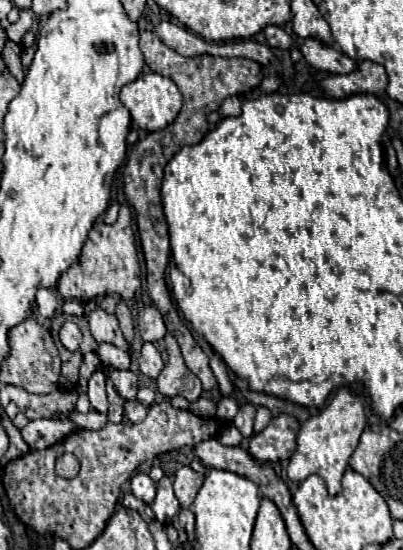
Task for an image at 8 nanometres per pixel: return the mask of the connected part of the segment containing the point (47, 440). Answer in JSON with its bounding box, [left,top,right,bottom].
[21,419,75,449]

